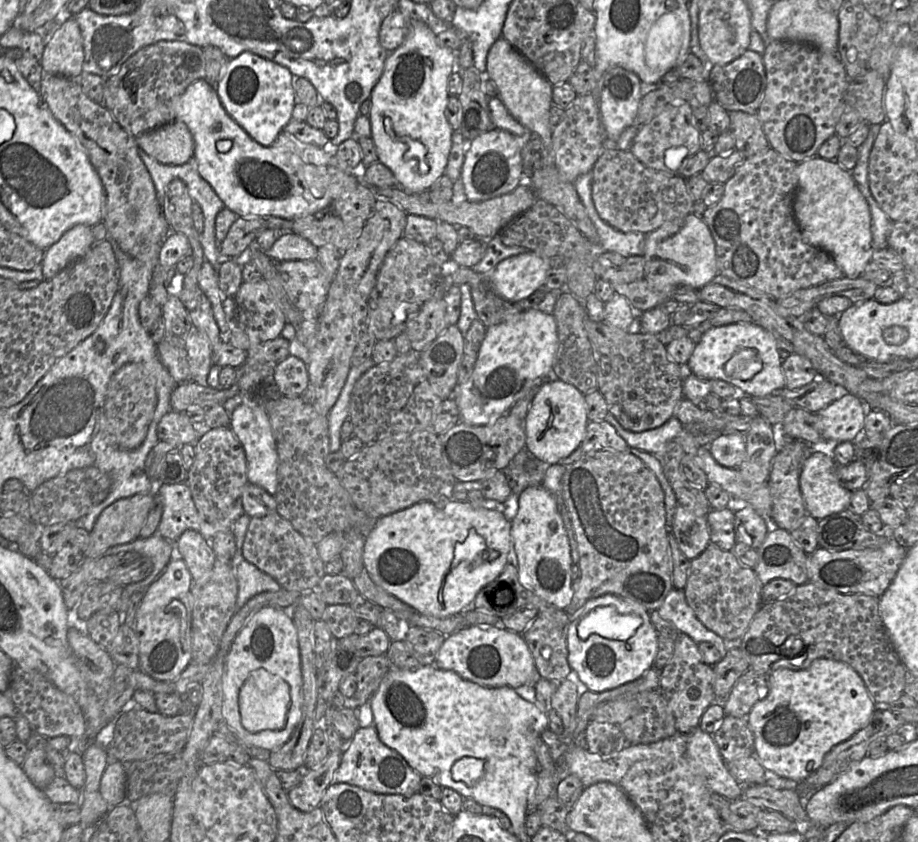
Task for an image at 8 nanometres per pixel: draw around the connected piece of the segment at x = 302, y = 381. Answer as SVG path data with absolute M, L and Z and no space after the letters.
M290 354L275 365L272 382L281 395L301 397L310 383L308 366L303 359Z

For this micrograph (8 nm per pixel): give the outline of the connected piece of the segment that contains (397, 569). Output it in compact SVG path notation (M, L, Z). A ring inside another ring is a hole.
M455 499L448 501L445 505L438 504L438 501L420 501L408 508L376 520L374 527L365 539L363 564L375 584L409 605L416 612L437 618L447 618L452 615L462 615L467 609L471 609L471 604L479 590L495 579L504 569L507 564L510 547L511 521L508 520L500 510L495 508L474 507L468 501L457 501Z

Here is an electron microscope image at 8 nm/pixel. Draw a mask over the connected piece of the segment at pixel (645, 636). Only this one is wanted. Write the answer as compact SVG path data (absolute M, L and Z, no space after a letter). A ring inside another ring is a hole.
M605 594L591 598L570 617L566 629L568 662L590 691L602 692L617 688L638 679L654 666L658 651L658 632L650 619L650 611L635 601L624 601L623 598L615 594ZM609 605L616 606L620 612L640 618L640 627L626 641L609 639L598 634L591 634L588 638L581 639L578 635L578 626L581 619L594 608Z

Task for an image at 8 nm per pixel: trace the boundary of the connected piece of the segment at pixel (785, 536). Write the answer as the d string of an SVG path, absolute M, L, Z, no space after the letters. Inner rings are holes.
M771 528L756 550L758 561L753 570L763 585L776 578L790 580L796 586L808 582L808 555L794 541L790 532Z

